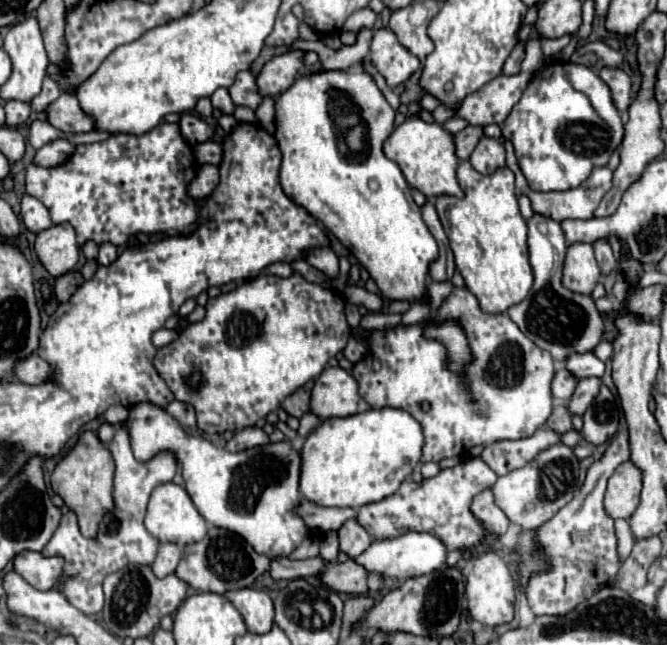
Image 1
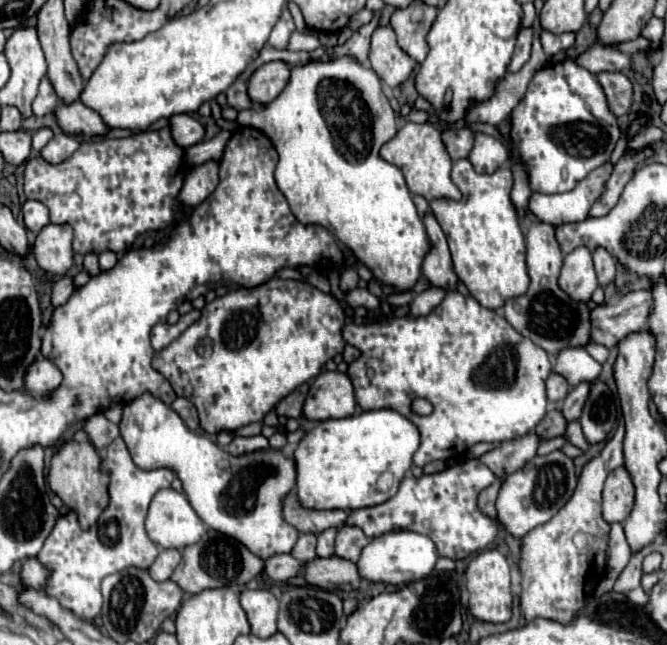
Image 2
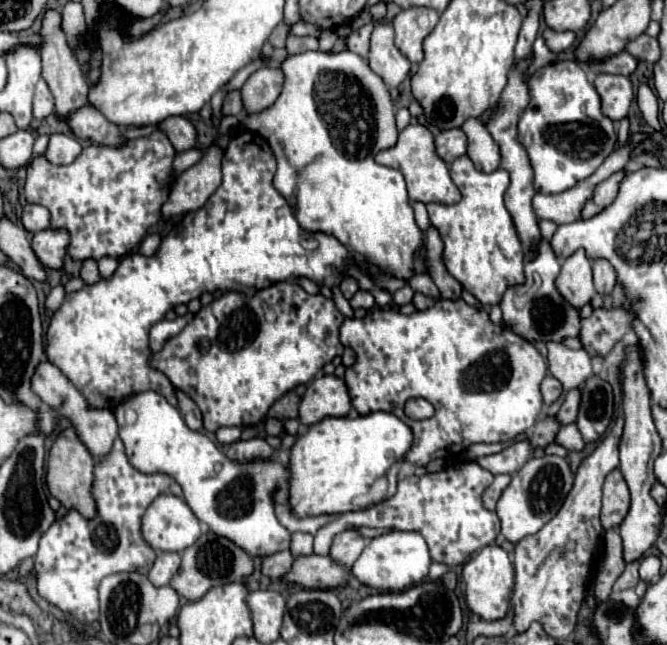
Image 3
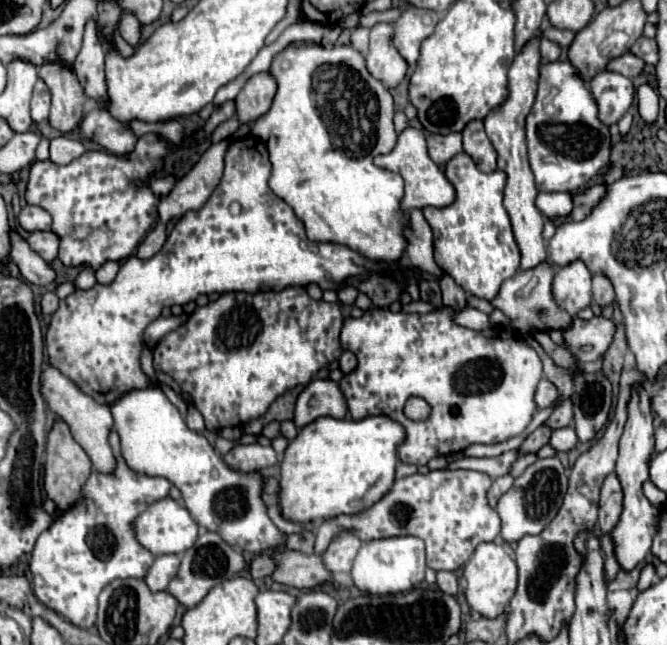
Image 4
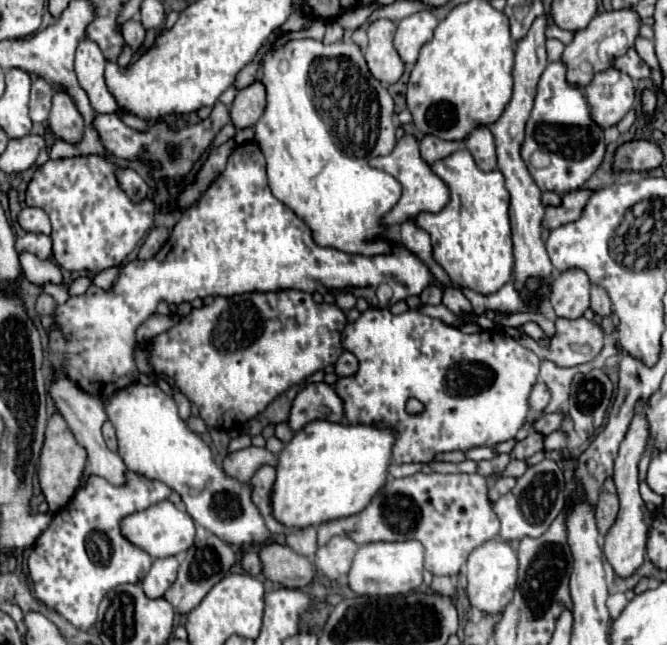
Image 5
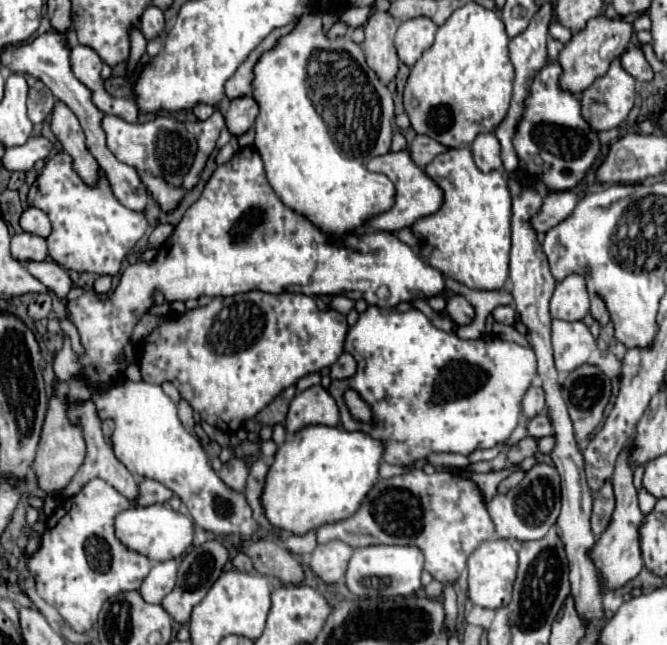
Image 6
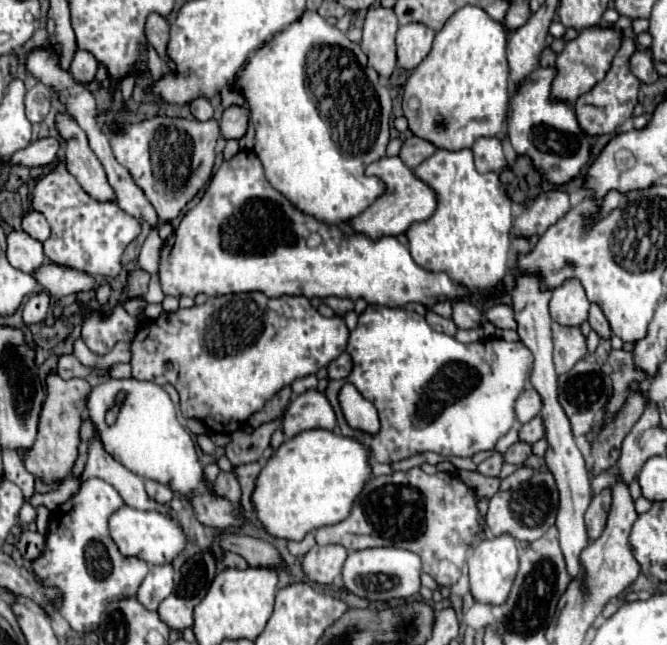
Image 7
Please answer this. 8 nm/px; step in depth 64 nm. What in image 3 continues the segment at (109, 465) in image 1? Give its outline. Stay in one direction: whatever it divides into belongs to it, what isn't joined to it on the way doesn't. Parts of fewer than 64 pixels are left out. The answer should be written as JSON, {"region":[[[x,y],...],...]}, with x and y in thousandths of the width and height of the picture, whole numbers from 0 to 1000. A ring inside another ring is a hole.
{"region":[[[105,664],[96,667],[78,688],[75,713],[72,713],[72,732],[69,732],[69,750],[81,772],[87,772],[99,788],[117,791],[126,803],[138,806],[144,800],[144,778],[138,769],[138,747],[141,747],[141,707],[132,701],[132,695],[123,688],[117,673]]]}

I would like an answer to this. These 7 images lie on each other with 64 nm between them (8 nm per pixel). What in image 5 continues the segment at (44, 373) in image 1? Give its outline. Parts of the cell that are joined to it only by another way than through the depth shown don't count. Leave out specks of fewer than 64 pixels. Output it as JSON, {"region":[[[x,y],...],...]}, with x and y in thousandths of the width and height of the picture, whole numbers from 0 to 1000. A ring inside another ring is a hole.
{"region":[[[81,586],[78,595],[72,598],[72,611],[78,614],[78,620],[84,626],[84,636],[93,642],[93,648],[105,660],[105,667],[114,676],[117,688],[126,691],[129,701],[132,701],[132,719],[129,719],[129,732],[126,732],[123,747],[129,747],[132,738],[144,735],[144,738],[159,741],[165,750],[186,750],[186,744],[189,744],[189,735],[186,735],[189,732],[189,722],[186,722],[183,710],[174,701],[162,698],[162,691],[159,691],[159,685],[153,679],[153,660],[162,651],[162,642],[156,636],[153,620],[147,620],[138,611],[129,611],[126,605],[120,605],[102,586]]]}

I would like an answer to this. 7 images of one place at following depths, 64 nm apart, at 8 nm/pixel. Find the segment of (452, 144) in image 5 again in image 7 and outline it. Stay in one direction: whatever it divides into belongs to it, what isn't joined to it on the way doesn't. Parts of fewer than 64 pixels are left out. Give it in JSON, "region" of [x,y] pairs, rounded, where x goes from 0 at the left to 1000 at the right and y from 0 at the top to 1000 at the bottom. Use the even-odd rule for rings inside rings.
{"region":[[[615,211],[606,217],[606,226],[600,233],[600,245],[615,257],[624,260],[630,257],[639,245],[645,245],[657,229],[651,223],[645,223],[642,217],[633,217],[627,211]]]}

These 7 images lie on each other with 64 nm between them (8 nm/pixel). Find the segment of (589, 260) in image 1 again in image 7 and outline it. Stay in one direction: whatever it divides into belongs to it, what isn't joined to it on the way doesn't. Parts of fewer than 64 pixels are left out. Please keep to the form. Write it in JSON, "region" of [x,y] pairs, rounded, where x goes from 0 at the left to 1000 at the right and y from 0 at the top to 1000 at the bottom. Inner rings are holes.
{"region":[[[864,431],[849,434],[843,443],[831,447],[825,465],[825,490],[828,496],[846,505],[870,505],[882,493],[885,468],[873,440]]]}

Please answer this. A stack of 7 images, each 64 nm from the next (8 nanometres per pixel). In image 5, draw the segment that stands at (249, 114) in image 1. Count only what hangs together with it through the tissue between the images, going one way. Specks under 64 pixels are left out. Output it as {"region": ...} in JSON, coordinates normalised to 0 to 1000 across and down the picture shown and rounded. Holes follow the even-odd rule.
{"region":[[[465,59],[438,62],[420,78],[399,84],[390,124],[399,133],[402,161],[381,205],[399,242],[402,285],[411,304],[459,341],[465,360],[471,360],[471,372],[483,381],[546,397],[588,391],[588,372],[579,366],[573,335],[594,319],[603,288],[591,273],[558,260],[552,251],[558,242],[585,239],[594,223],[588,189],[591,158],[582,140],[555,115],[540,74],[531,65],[489,71]]]}

